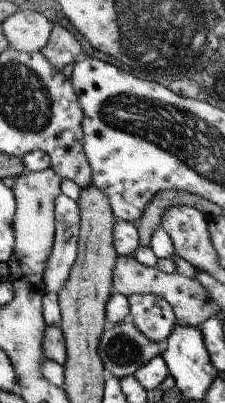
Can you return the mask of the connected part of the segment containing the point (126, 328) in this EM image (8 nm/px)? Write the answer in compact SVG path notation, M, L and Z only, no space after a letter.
M129 320L123 321L120 325L108 330L107 334L101 337L100 354L105 356L109 375L116 376L118 379L134 375L134 372L145 366L156 356L161 355L160 346L143 336L136 326Z

